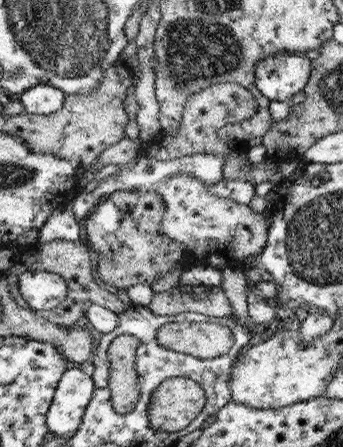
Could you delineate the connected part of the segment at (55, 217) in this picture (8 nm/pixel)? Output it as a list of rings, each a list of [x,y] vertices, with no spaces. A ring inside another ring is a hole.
[[[68,203],[61,210],[53,210],[47,222],[40,227],[37,241],[69,240],[75,242],[79,239],[79,234],[81,234],[81,227],[75,219],[74,209]]]

